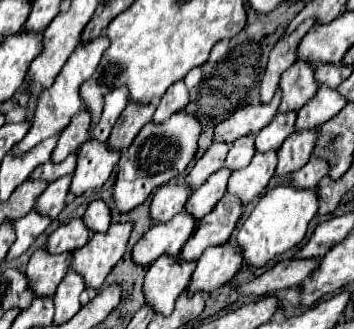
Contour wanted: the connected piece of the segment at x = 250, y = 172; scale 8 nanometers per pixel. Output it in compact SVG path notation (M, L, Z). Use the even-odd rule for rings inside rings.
M275 152L255 154L247 168L231 174L227 192L233 194L235 198L239 198L243 204L253 202L265 190L267 182L275 174L275 166L277 166Z

